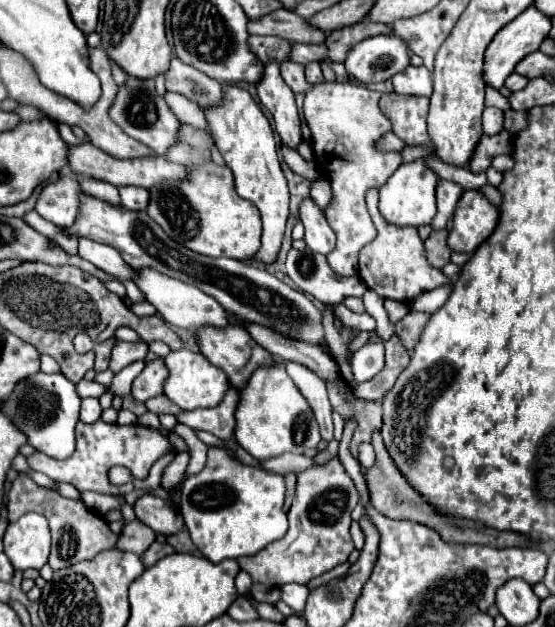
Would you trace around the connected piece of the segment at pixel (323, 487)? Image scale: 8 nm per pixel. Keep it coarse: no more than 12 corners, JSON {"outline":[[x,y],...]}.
{"outline":[[339,458],[297,474],[289,530],[239,558],[281,588],[347,562],[355,482]]}

